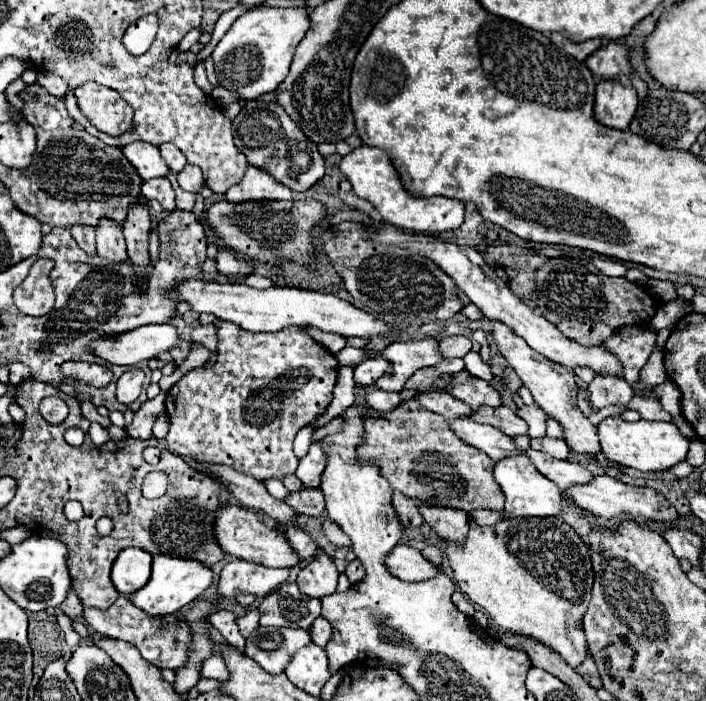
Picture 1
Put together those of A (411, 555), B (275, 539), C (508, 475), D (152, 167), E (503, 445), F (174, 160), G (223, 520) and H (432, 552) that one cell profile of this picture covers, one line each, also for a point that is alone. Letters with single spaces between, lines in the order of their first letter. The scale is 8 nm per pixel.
A
B G
C
D
E
F
H

